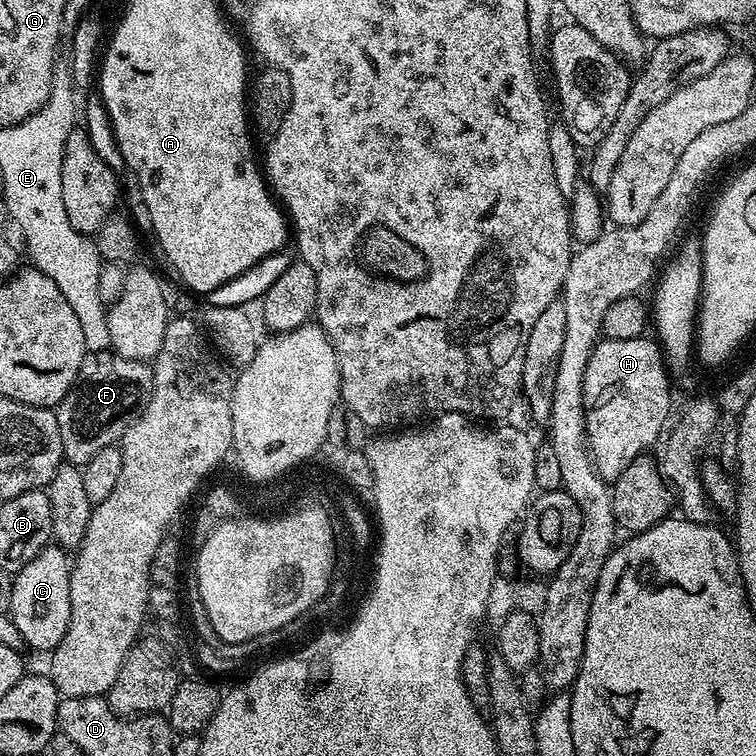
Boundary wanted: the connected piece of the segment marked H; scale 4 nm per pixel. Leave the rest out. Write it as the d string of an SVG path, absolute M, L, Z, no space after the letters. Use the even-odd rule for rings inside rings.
M647 335L625 340L604 338L596 345L584 375L584 431L592 461L603 480L617 480L630 462L649 451L660 431L662 436L669 423L672 392L664 353L655 339Z

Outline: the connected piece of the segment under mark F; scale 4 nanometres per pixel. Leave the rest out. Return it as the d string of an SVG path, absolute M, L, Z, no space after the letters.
M111 350L89 352L78 370L76 381L72 383L72 389L65 394L62 402L54 409L62 434L64 460L69 464L83 466L86 462L90 462L90 458L94 458L94 454L98 454L98 450L116 444L123 437L125 427L138 419L140 411L150 402L153 390L154 374L151 363L122 358Z

